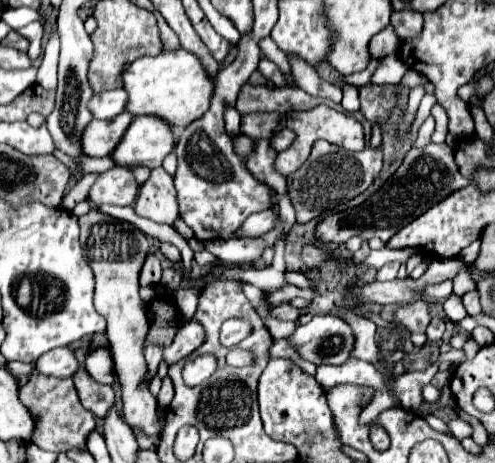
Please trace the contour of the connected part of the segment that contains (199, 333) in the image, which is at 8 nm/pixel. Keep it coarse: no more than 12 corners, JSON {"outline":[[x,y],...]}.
{"outline":[[192,318],[178,328],[164,350],[168,364],[190,356],[206,340],[204,326]]}

